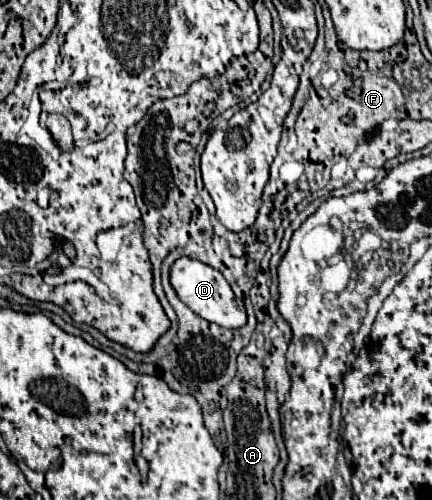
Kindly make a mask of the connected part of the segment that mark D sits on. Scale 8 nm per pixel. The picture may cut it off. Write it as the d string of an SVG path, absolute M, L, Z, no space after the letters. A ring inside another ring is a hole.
M179 257L173 265L171 265L171 285L173 289L177 291L179 299L189 305L199 317L211 321L211 323L217 323L221 327L227 327L227 329L237 329L237 327L243 327L243 323L247 321L247 315L245 315L245 307L241 303L241 299L237 299L229 287L229 283L225 281L225 277L209 267L207 263L201 263L197 259L191 259L191 257Z

